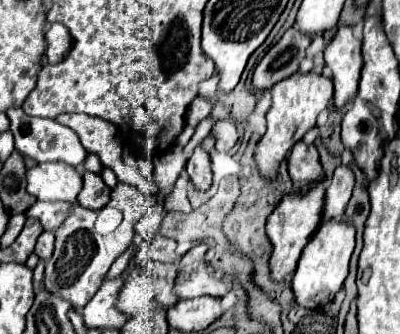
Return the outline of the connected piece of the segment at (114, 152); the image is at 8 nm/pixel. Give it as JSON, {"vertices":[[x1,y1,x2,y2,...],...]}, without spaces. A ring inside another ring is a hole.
{"vertices":[[58,115,56,121,60,125,70,127,78,133,80,143,86,147,88,153,94,153,100,157,104,167,110,167,120,183,138,187,142,195,158,197,160,189,156,183,150,183,146,177,124,165,122,161,122,137,118,135,118,129,112,127,112,123,102,123,98,117,90,115],[100,121,100,123,98,123]]}

